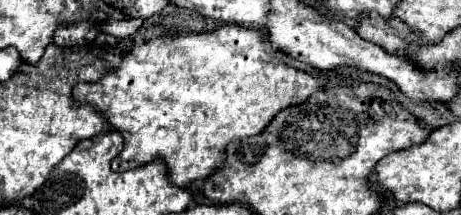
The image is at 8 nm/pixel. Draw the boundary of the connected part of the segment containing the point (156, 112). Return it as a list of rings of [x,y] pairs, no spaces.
[[[222,26],[214,32],[180,38],[162,36],[134,46],[120,66],[108,72],[98,84],[78,84],[74,88],[74,98],[100,110],[108,118],[112,130],[124,136],[124,150],[114,158],[112,170],[130,170],[154,158],[162,158],[168,164],[170,180],[178,186],[208,178],[224,166],[226,146],[230,142],[260,134],[274,120],[274,114],[306,102],[314,92],[324,90],[324,80],[320,76],[270,60],[266,42],[268,38],[262,30],[244,26]]]

